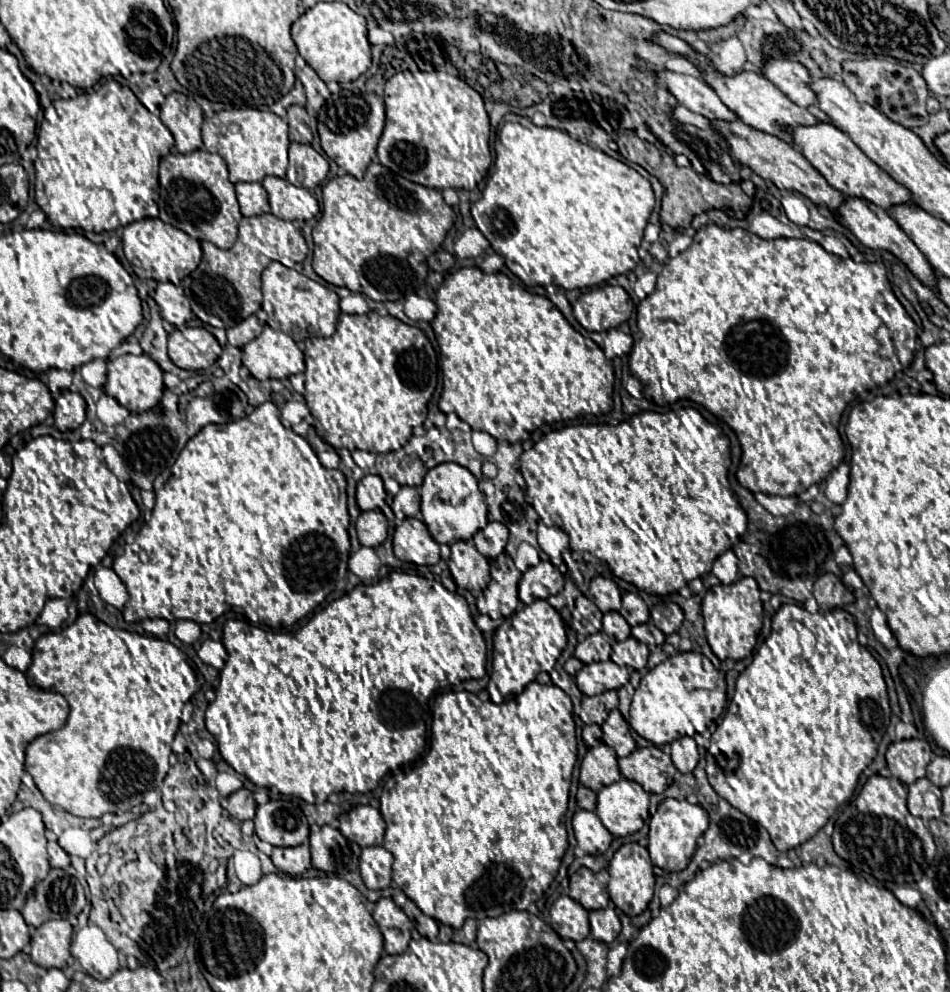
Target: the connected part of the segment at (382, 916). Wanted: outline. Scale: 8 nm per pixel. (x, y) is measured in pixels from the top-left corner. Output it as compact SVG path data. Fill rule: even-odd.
M381 897L381 899L375 903L373 919L377 921L379 931L383 933L385 951L387 951L389 955L405 953L405 951L407 951L407 945L409 945L409 939L411 939L413 923L411 923L411 919L401 911L401 907L397 907L391 897Z

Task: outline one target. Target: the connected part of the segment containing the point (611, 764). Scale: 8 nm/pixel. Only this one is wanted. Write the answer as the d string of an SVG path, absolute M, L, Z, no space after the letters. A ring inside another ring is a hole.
M601 743L587 751L587 755L581 761L581 775L579 775L579 781L585 787L599 791L601 787L611 785L619 779L621 771L617 765L617 755L609 745Z

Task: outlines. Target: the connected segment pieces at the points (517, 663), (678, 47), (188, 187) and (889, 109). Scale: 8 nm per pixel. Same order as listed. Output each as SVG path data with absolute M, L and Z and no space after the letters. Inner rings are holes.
M543 599L525 605L501 623L493 637L493 673L491 679L499 687L503 697L515 697L521 693L541 671L551 671L565 647L565 623L561 615Z
M665 31L655 33L651 41L657 43L657 45L661 45L663 49L667 49L669 53L675 53L675 55L681 55L681 57L689 59L689 61L703 73L707 85L719 95L719 99L721 99L743 123L747 123L747 125L751 125L751 127L755 127L755 129L759 129L759 131L777 135L777 137L781 137L783 141L791 143L791 137L787 137L787 133L783 133L783 125L815 125L815 121L817 121L807 109L795 105L791 99L787 99L787 95L783 95L775 85L771 85L771 81L767 81L767 77L763 77L763 75L759 75L759 73L741 71L741 73L731 75L731 77L729 77L729 75L723 75L723 73L711 63L709 57L705 57L705 55L699 53L699 51L695 51L695 49L693 49L689 43L685 43L683 39L675 37L675 35L669 35L669 33L665 33Z
M197 149L193 153L171 153L159 167L159 219L185 231L197 241L209 241L219 249L231 249L241 221L235 187L227 177L227 165L217 153Z
M893 57L843 61L843 83L859 97L859 101L875 105L875 109L887 113L887 117L899 121L901 125L907 125L909 129L925 125L929 119L929 113L925 109L925 101L929 97L927 83L913 67L907 67Z

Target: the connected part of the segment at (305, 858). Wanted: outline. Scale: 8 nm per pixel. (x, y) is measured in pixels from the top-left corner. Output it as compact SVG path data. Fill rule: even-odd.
M309 843L297 847L273 847L271 861L279 871L287 875L301 875L311 867Z

